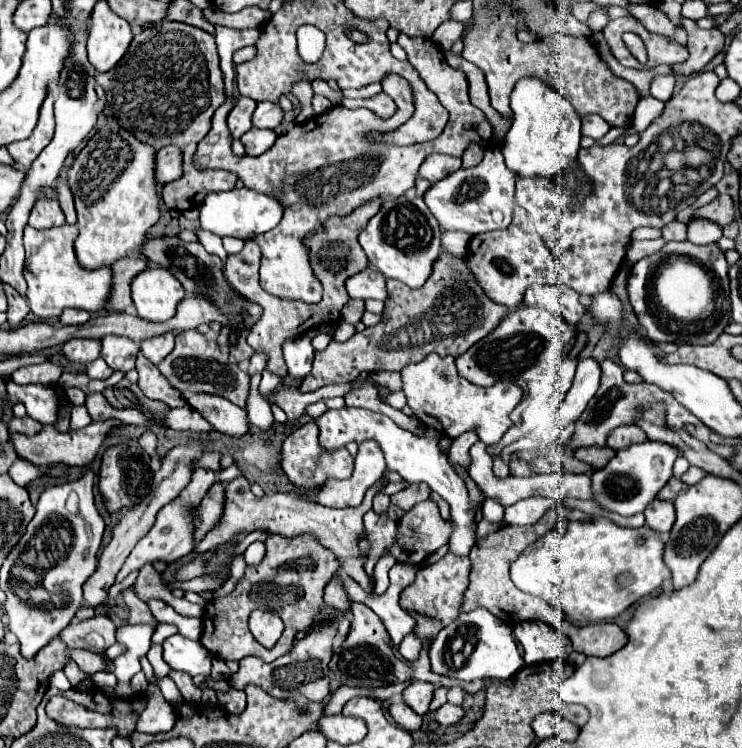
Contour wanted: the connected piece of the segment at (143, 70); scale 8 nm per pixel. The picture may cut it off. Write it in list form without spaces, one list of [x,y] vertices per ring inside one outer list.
[[[162,21],[144,27],[134,35],[126,55],[116,67],[98,73],[96,81],[106,93],[106,117],[112,115],[126,131],[152,147],[176,145],[182,149],[182,177],[162,187],[162,199],[168,209],[194,209],[200,207],[208,193],[234,189],[238,179],[234,173],[198,171],[192,165],[192,153],[198,141],[210,131],[214,111],[226,101],[220,59],[210,33],[178,21]]]

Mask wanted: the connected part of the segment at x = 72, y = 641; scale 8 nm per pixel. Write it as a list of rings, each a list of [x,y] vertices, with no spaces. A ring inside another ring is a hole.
[[[96,615],[86,621],[70,621],[66,629],[58,635],[68,649],[92,649],[94,653],[104,653],[110,645],[114,645],[114,629],[116,625],[104,617]]]

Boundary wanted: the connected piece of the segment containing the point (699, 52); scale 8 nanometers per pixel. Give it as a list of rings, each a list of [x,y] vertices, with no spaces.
[[[682,19],[682,25],[688,33],[688,51],[690,51],[690,57],[684,61],[683,64],[676,64],[674,74],[678,75],[693,75],[703,70],[706,63],[722,51],[724,47],[724,35],[720,33],[720,29],[700,29],[696,25],[696,21],[690,21],[690,19]]]

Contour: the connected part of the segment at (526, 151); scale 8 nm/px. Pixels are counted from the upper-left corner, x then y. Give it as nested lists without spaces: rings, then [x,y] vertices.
[[[520,79],[512,91],[510,107],[514,111],[514,119],[502,149],[506,165],[520,177],[556,179],[572,193],[574,205],[582,203],[592,193],[592,183],[578,165],[582,133],[580,117],[574,107],[540,79]]]

